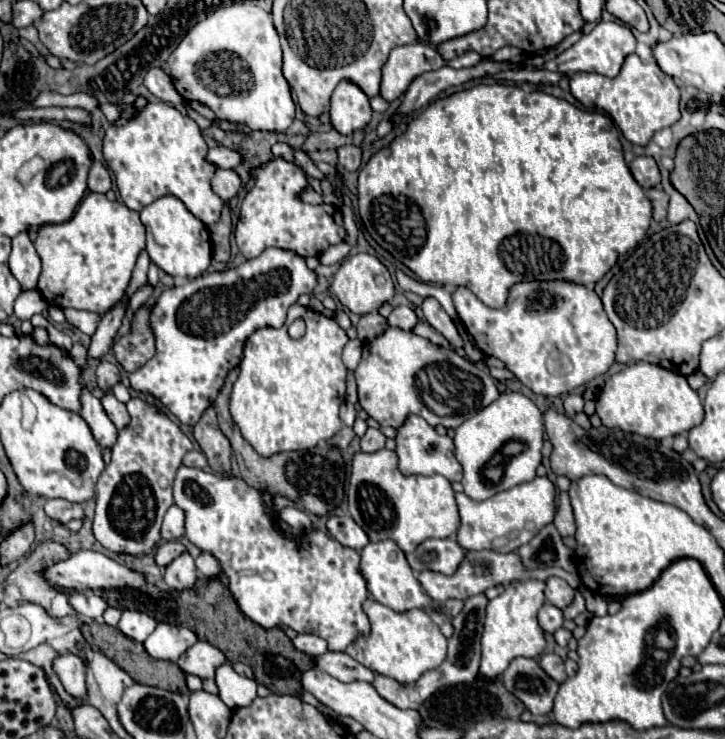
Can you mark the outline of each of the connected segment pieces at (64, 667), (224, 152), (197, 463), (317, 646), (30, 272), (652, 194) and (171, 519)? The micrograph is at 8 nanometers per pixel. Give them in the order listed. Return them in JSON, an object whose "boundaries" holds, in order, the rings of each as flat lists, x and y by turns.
{"boundaries":[[[58,654,52,668,70,696,86,700,86,660,80,654]],[[216,146,212,150,208,150,206,160,210,160,210,164,214,164,216,168,234,168,240,164,240,154,236,150,224,148,224,146]],[[192,450,192,452,188,452,188,454,184,456,182,464,184,464,184,466,194,466,194,468,206,468,206,466,208,466,208,460,206,460,206,456,204,456,202,452]],[[298,634,292,642,300,652,306,652,310,656,322,656,328,652,328,644,314,634]],[[20,232,12,238,12,252,10,252,10,270,16,280,22,284,22,290,36,290,36,282,40,276,40,256,34,250,26,232]],[[650,188,646,190,646,196,650,198,654,206,654,220,664,220,666,218,666,208,668,208,668,194,662,188]],[[172,506,166,516,164,516,164,524,162,524,162,540,178,540,182,538,184,532,184,512,178,506]]]}

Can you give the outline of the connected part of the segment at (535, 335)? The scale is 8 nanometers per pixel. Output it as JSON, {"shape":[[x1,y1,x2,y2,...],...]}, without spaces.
{"shape":[[566,280,518,282,510,288,510,296,504,308,488,308,464,286,458,286,454,290,452,300,468,334,476,340,476,346,486,356,494,356,502,360,506,368,514,372,516,378,524,386,528,386,534,394,542,394,542,396,568,394,568,390,588,384,592,378,608,372,608,368,614,362,616,328,608,320,600,296,584,284,570,284]]}

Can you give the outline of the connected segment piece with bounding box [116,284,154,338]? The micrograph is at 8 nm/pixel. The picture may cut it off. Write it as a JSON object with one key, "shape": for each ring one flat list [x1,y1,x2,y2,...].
{"shape":[[146,284,146,286,142,286,142,288,130,298,130,304,128,304,128,308,126,308,126,316,124,316,124,324,122,324,122,328,120,328,120,332,118,332,116,338,124,336,124,334,130,330,130,320,132,320,134,310,138,310,138,308,152,296,152,290,154,290,154,288,152,288,150,284]]}

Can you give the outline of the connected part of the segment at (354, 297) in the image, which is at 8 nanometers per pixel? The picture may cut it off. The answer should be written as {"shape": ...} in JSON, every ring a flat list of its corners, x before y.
{"shape":[[354,254,346,258,332,280,332,292,342,306,354,314,370,314,378,310,384,302,390,302,394,296,394,282,388,268,372,254]]}

